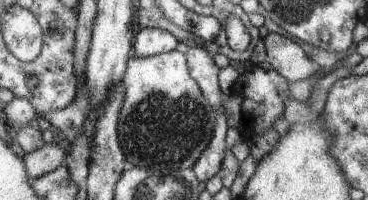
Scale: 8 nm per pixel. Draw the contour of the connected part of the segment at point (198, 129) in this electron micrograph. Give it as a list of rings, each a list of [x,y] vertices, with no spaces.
[[[175,49],[149,57],[133,56],[127,66],[122,85],[124,96],[119,110],[117,131],[125,161],[129,161],[137,168],[163,173],[191,168],[209,145],[217,119],[215,119],[215,108],[202,91],[201,85],[190,74],[186,55]]]

